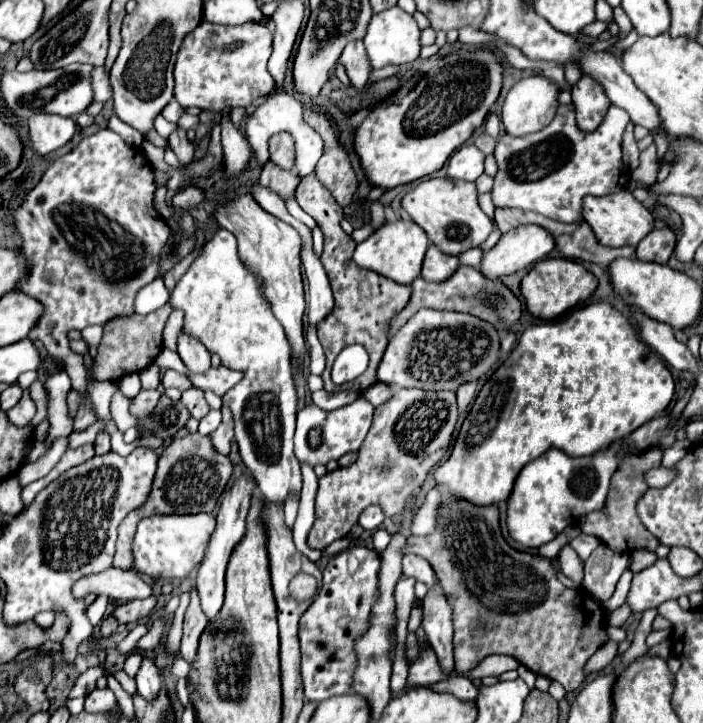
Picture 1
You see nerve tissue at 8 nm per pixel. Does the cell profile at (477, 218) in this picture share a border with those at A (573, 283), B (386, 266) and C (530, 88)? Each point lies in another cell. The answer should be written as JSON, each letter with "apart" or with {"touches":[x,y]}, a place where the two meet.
{"A":"apart","B":{"touches":[420,227]},"C":"apart"}

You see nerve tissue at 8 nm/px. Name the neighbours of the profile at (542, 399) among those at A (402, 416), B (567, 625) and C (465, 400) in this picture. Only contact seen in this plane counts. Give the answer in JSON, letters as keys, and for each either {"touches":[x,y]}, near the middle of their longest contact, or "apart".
{"A":{"touches":[454,436]},"B":{"touches":[469,500]},"C":{"touches":[473,401]}}

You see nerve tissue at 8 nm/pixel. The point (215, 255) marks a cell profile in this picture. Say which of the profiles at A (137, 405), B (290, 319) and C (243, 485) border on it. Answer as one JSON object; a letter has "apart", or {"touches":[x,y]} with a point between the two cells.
{"A":"apart","B":{"touches":[261,288]},"C":{"touches":[253,478]}}

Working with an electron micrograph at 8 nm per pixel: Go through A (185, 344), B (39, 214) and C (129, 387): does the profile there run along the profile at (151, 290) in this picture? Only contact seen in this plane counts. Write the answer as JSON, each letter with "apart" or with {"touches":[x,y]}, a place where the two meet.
{"A":"apart","B":{"touches":[139,289]},"C":"apart"}

